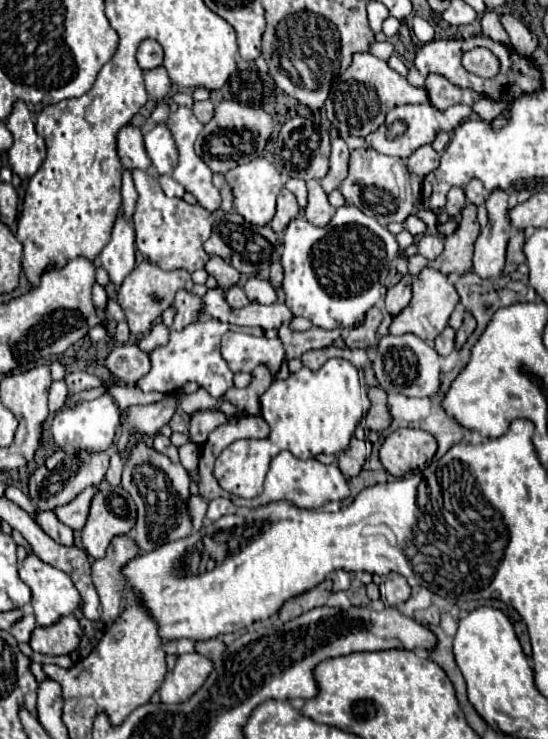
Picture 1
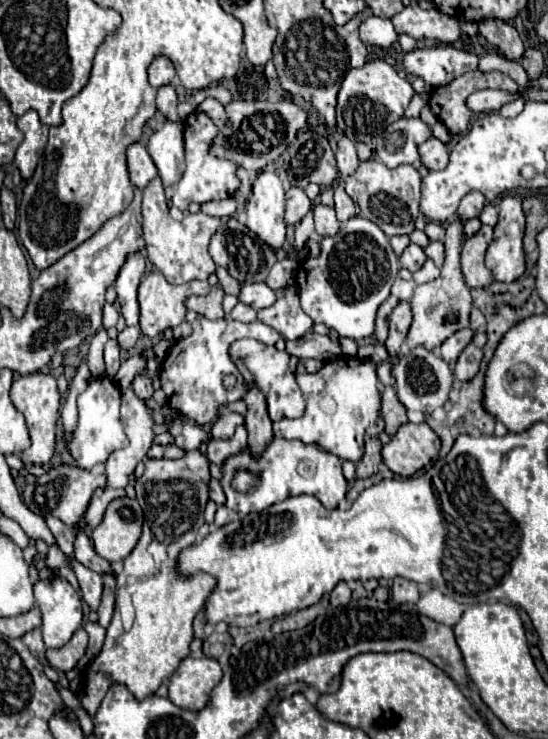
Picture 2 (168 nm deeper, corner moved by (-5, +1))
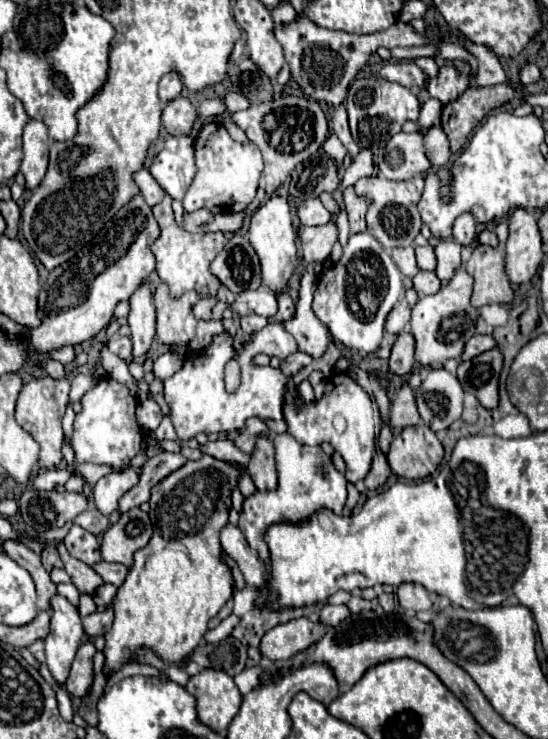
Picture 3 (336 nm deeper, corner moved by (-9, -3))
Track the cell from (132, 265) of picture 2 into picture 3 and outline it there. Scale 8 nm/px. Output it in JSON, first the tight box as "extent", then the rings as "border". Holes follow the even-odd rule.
{"extent":[128,282,156,358],"border":[[[144,282],[130,300],[130,314],[128,324],[132,330],[132,356],[142,358],[148,354],[156,328],[154,328],[156,316],[154,316],[154,304],[152,304],[152,292],[148,288],[148,282]]]}

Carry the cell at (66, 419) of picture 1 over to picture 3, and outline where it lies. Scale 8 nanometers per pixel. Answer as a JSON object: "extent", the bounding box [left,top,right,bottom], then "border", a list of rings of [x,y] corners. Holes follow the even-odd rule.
{"extent":[72,376,144,466],"border":[[[104,376],[92,390],[88,390],[82,398],[82,412],[74,420],[74,436],[72,450],[76,462],[90,464],[112,464],[124,466],[128,464],[142,448],[144,432],[136,422],[136,406],[138,400],[132,396],[126,384],[116,382],[110,376]]]}

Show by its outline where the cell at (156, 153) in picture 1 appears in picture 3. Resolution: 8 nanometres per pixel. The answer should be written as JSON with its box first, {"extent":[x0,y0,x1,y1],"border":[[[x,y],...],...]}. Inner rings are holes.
{"extent":[150,136,196,200],"border":[[[168,136],[162,152],[156,154],[150,166],[150,174],[168,196],[172,196],[174,200],[182,200],[196,174],[192,138]]]}

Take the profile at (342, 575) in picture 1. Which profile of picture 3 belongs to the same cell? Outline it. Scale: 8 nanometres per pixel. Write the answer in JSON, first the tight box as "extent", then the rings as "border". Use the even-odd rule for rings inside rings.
{"extent":[320,604,350,628],"border":[[[324,604],[322,610],[320,610],[320,622],[322,622],[324,626],[334,628],[334,626],[338,626],[348,614],[350,614],[350,610],[348,610],[344,604],[342,604],[342,606],[336,606],[336,604]]]}

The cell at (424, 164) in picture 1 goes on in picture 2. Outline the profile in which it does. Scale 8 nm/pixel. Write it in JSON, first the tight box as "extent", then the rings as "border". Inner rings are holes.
{"extent":[418,136,448,170],"border":[[[430,136],[430,138],[432,140],[426,140],[424,144],[418,146],[420,160],[428,170],[442,170],[448,166],[448,148],[434,136]]]}

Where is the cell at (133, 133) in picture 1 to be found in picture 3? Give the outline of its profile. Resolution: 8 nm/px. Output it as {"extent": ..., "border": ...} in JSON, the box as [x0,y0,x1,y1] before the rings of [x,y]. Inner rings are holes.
{"extent":[134,168,164,206],"border":[[[142,168],[142,170],[136,174],[134,180],[136,180],[136,184],[138,184],[138,188],[140,188],[140,194],[142,194],[142,198],[146,200],[148,206],[156,206],[156,204],[162,202],[164,190],[158,186],[158,182],[152,178],[152,174],[150,174],[146,168]]]}

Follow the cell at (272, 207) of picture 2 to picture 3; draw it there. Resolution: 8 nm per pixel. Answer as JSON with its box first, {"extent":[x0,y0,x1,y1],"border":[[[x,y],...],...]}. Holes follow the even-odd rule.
{"extent":[248,196,298,294],"border":[[[272,196],[266,200],[252,216],[250,228],[248,228],[248,238],[252,248],[256,250],[260,258],[260,268],[262,268],[262,286],[270,288],[270,292],[284,294],[288,290],[290,278],[294,274],[294,268],[298,264],[298,248],[296,248],[296,230],[292,226],[292,214],[288,208],[286,198],[282,196]]]}

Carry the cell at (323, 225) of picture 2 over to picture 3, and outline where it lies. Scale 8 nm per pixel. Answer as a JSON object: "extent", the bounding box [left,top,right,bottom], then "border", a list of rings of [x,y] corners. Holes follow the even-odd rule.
{"extent":[300,224,336,262],"border":[[[324,224],[324,226],[312,226],[300,228],[300,242],[302,242],[302,258],[304,262],[324,262],[328,260],[332,246],[336,242],[336,226]]]}

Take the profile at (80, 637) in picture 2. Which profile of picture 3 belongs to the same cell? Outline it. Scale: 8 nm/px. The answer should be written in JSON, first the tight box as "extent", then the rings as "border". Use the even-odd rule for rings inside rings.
{"extent":[66,642,96,698],"border":[[[84,642],[78,648],[70,676],[68,676],[68,684],[66,684],[66,690],[72,696],[84,698],[88,694],[92,680],[94,680],[94,664],[92,664],[94,654],[96,654],[96,648],[94,648],[92,642]]]}

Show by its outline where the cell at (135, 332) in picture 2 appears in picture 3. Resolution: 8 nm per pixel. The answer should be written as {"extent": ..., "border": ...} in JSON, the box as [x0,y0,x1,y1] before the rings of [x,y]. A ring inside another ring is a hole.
{"extent":[108,336,132,360],"border":[[[114,336],[112,340],[108,340],[108,350],[116,356],[120,356],[122,360],[130,358],[132,356],[132,340],[130,338],[124,338],[124,336]]]}

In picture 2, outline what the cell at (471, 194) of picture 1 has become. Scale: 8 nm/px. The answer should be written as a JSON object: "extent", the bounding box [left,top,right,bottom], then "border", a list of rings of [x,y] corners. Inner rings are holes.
{"extent":[458,192,486,220],"border":[[[468,192],[458,208],[458,216],[460,220],[468,220],[468,218],[476,218],[480,214],[480,210],[484,208],[486,198],[482,192]]]}

